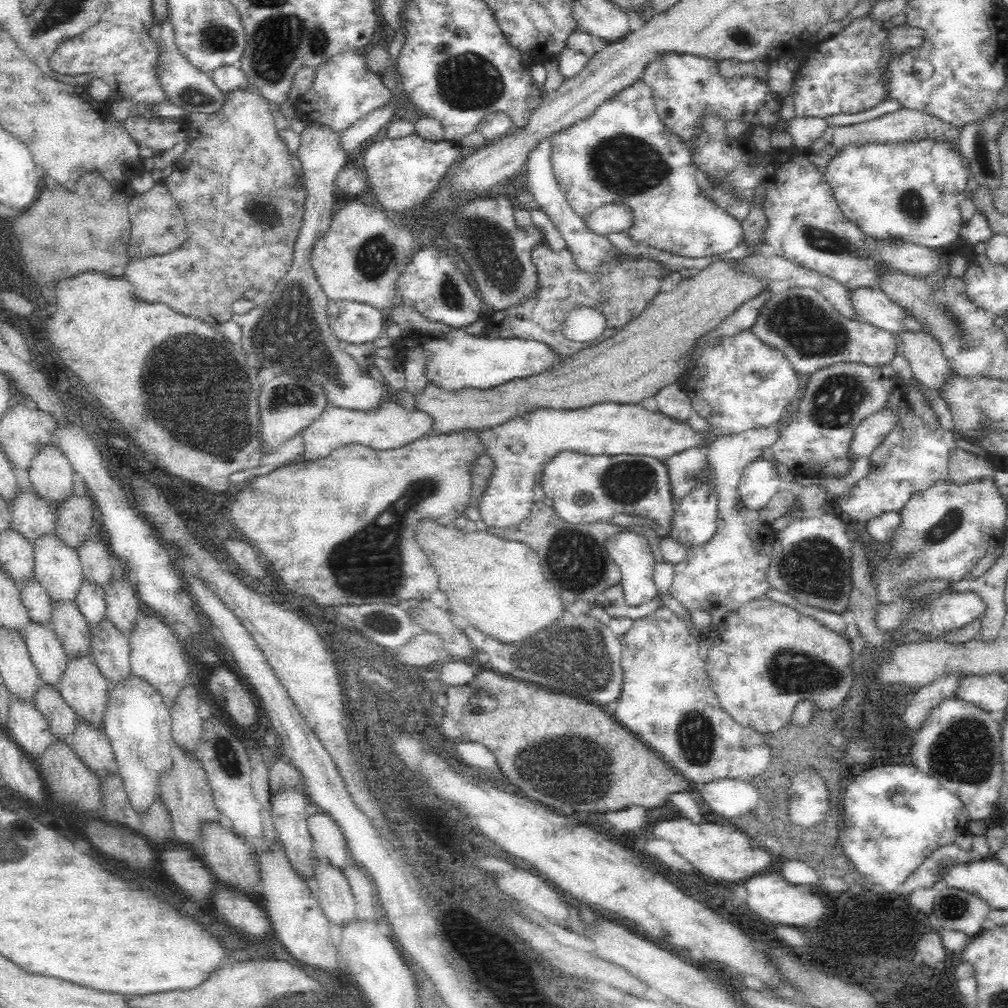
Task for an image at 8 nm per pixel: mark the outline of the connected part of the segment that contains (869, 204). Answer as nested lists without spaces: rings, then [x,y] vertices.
[[[922,142],[914,146],[860,146],[846,148],[844,154],[838,154],[826,170],[826,182],[832,188],[836,204],[844,218],[858,226],[860,234],[874,242],[904,242],[914,246],[924,246],[930,250],[942,250],[954,246],[956,236],[960,236],[962,216],[960,206],[970,198],[968,190],[970,174],[962,164],[962,156],[952,152],[946,144]]]

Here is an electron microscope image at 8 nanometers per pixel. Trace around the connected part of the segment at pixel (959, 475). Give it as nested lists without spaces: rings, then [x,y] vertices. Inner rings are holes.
[[[952,446],[948,452],[948,470],[954,484],[964,484],[974,478],[992,476],[996,468],[986,458],[972,454],[960,446]]]

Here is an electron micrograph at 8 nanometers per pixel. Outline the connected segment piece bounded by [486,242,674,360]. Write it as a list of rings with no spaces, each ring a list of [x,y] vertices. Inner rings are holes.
[[[544,242],[542,246],[534,248],[534,258],[538,262],[538,276],[542,284],[540,296],[534,298],[534,302],[526,302],[526,306],[512,306],[508,312],[500,312],[500,316],[494,316],[492,326],[486,334],[498,338],[544,342],[554,360],[560,360],[568,354],[572,356],[576,350],[588,346],[588,342],[572,342],[562,334],[562,324],[572,310],[580,306],[590,306],[602,314],[608,326],[594,338],[594,342],[602,342],[604,338],[622,330],[626,322],[642,314],[650,306],[650,302],[658,294],[662,294],[662,282],[670,278],[670,274],[674,274],[674,270],[666,268],[660,260],[626,254],[622,246],[616,246],[614,254],[602,258],[596,266],[590,268],[578,264],[578,258],[574,258],[574,250],[570,250],[570,246],[556,250],[552,248],[552,244]]]

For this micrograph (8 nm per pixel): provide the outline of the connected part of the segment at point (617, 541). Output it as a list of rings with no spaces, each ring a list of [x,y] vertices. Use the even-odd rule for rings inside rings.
[[[626,528],[624,532],[614,534],[606,546],[622,568],[622,588],[626,594],[624,602],[628,602],[628,606],[640,606],[658,596],[654,580],[656,558],[646,536]]]

